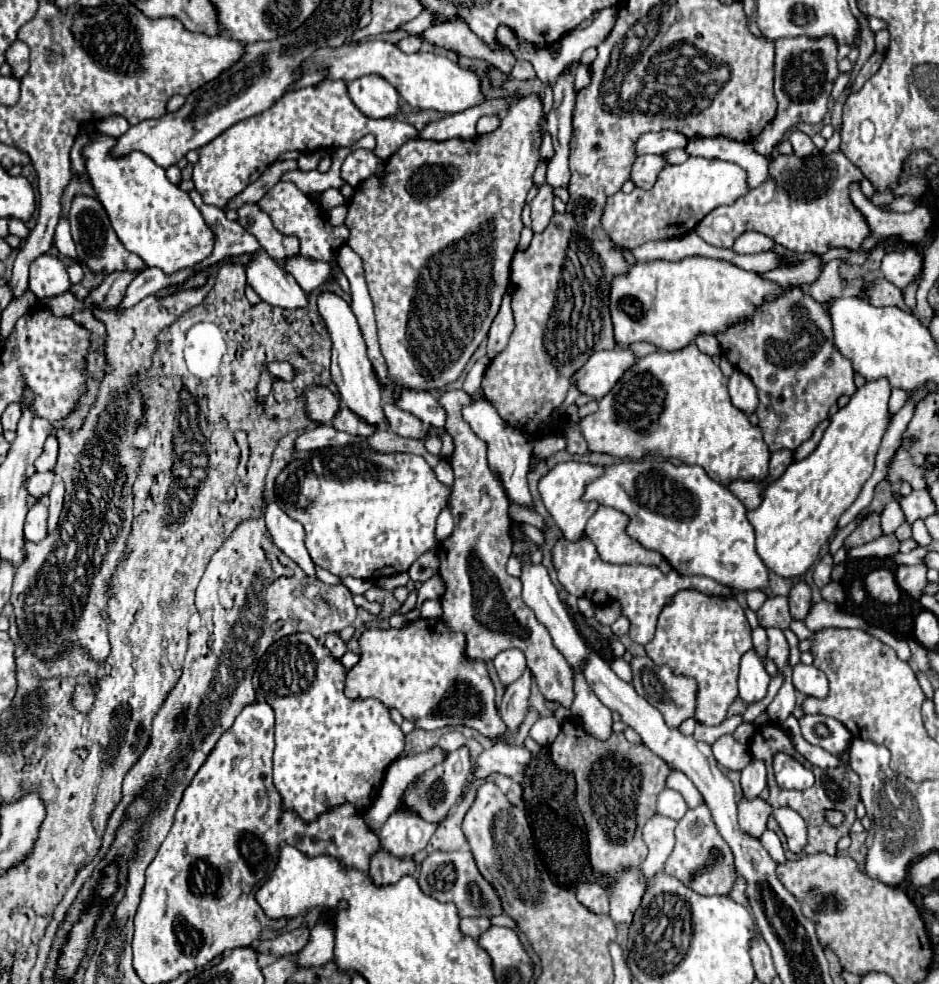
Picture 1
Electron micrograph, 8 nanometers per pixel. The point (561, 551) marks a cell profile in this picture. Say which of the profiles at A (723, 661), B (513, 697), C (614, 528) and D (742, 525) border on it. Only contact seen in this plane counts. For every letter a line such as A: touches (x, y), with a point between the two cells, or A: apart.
A: touches (671, 600)
B: apart
C: touches (612, 562)
D: touches (701, 575)

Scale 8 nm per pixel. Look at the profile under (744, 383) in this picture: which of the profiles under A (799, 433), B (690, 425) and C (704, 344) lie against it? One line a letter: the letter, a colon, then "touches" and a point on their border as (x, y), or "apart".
A: touches (752, 383)
B: touches (732, 402)
C: apart

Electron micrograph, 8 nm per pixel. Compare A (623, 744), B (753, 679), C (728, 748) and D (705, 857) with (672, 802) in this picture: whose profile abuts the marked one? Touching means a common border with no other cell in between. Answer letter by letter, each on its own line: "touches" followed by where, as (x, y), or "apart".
A: touches (657, 799)
B: apart
C: apart
D: touches (683, 815)

